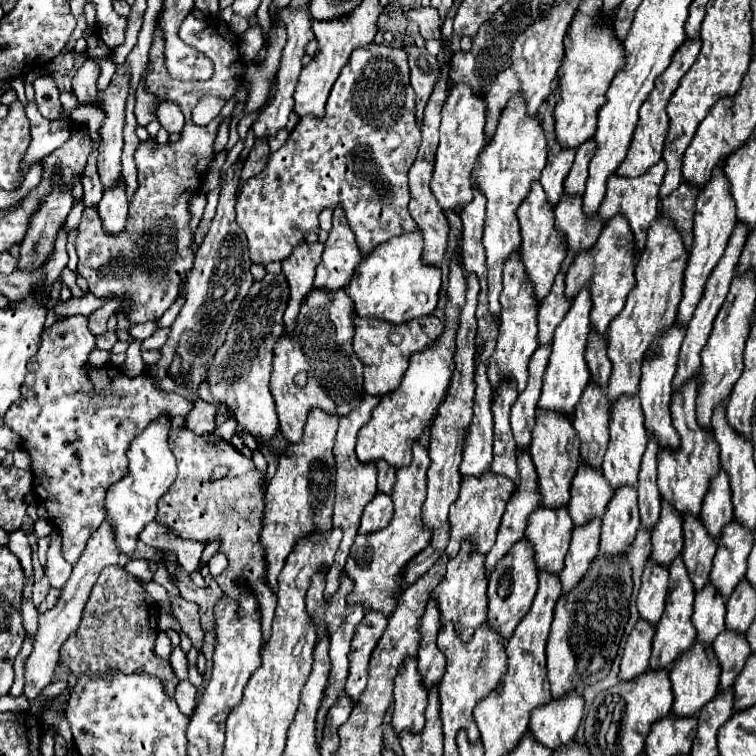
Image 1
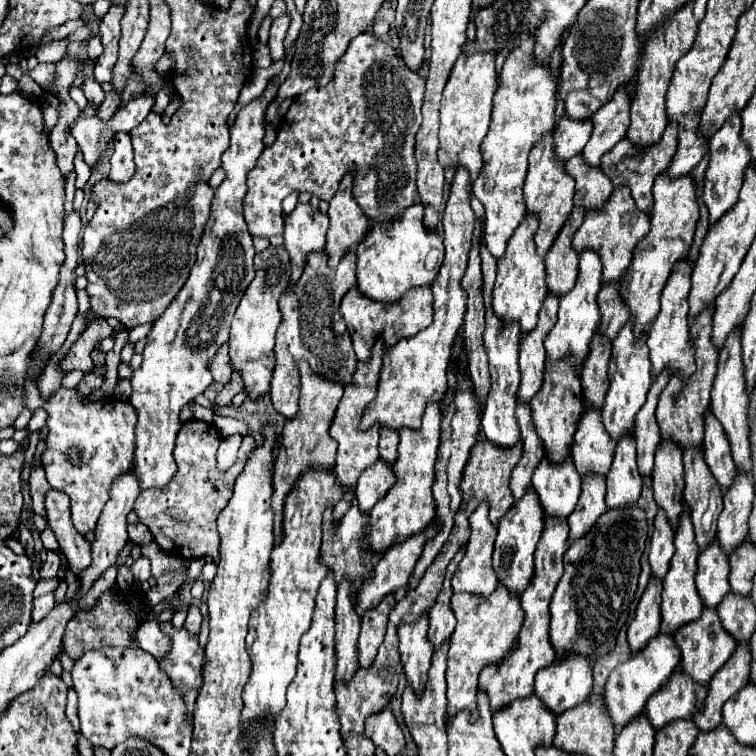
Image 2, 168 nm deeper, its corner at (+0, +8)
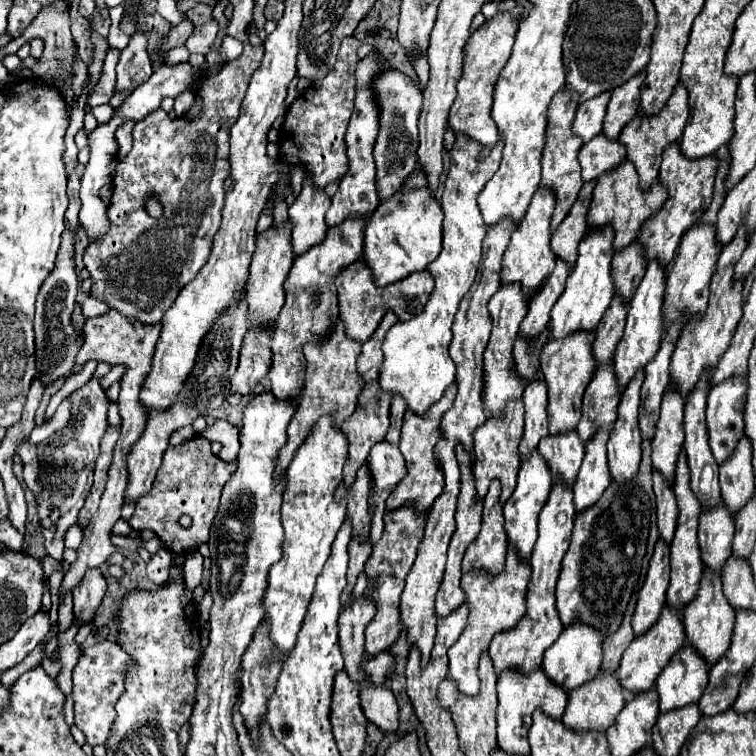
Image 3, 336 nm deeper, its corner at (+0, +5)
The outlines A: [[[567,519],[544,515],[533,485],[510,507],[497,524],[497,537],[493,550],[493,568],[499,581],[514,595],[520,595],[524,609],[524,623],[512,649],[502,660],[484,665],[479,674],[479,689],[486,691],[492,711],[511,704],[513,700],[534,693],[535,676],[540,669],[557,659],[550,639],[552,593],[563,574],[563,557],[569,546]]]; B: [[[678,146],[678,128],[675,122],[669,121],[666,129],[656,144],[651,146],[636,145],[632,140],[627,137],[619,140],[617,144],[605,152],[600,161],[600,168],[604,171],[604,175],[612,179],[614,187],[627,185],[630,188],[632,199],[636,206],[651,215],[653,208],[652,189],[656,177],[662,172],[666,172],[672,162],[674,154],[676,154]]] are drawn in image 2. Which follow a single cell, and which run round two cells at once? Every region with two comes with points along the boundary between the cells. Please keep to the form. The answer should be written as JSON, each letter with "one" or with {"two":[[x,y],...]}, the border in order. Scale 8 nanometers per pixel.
{"A":{"two":[[545,515],[541,535],[533,554],[532,575],[521,594]]},"B":"one"}

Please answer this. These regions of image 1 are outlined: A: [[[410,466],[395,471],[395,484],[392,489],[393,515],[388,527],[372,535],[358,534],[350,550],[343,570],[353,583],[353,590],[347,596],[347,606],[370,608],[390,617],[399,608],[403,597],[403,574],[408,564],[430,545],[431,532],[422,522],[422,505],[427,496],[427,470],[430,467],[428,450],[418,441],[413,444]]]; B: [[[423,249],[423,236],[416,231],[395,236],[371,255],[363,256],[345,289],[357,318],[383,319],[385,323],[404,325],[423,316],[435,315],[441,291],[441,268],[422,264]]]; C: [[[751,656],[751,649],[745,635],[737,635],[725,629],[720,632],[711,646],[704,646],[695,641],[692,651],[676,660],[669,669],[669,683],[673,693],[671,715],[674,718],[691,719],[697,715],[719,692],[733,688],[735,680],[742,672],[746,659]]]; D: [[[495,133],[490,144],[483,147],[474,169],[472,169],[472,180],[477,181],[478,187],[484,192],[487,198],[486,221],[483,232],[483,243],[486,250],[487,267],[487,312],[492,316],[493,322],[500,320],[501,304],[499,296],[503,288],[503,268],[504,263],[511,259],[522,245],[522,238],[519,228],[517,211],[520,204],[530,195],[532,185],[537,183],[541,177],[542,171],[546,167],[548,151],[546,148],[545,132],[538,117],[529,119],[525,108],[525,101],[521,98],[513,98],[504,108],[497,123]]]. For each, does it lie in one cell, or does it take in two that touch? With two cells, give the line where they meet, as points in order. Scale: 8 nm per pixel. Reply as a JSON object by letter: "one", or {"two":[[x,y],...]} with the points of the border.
{"A":"one","B":"one","C":{"two":[[711,646],[712,653],[720,669],[717,685],[719,690]]},"D":"one"}

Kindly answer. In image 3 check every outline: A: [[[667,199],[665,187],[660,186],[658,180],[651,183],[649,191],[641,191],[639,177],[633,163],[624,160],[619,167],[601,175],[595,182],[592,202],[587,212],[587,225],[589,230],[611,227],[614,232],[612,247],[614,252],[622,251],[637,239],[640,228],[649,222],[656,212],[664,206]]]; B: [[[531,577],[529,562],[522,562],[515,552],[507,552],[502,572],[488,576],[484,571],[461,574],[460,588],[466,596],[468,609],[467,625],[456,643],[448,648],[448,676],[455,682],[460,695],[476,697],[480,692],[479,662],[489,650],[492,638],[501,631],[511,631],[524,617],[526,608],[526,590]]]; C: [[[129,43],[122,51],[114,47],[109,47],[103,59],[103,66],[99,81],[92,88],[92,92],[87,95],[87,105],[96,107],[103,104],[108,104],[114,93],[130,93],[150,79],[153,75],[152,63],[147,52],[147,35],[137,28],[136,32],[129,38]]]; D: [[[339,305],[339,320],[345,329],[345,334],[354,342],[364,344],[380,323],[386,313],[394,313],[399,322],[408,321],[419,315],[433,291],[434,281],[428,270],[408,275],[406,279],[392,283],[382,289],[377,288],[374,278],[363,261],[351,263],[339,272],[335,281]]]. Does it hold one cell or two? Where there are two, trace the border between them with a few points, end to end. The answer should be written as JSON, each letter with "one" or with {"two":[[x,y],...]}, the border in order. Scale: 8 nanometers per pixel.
{"A":"one","B":"one","C":{"two":[[121,51],[115,64],[116,79],[113,86],[115,91]]},"D":"one"}

